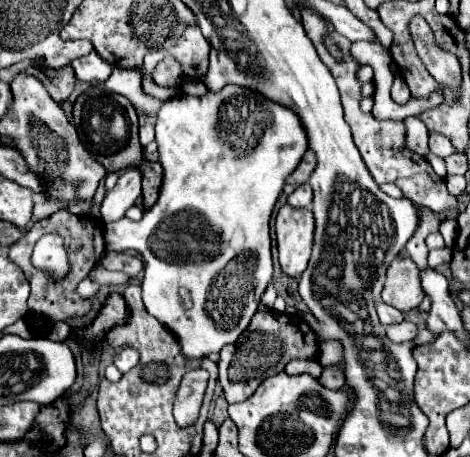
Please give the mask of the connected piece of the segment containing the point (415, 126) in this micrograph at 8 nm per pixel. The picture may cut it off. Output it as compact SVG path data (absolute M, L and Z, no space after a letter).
M406 117L402 123L406 125L406 149L426 157L430 153L426 125L416 117Z

